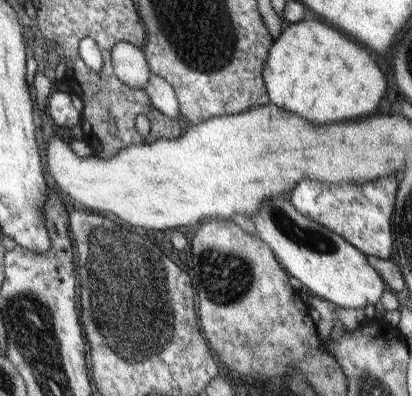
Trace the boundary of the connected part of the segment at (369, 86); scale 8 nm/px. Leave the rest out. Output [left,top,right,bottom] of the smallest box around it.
[263,20,387,125]

